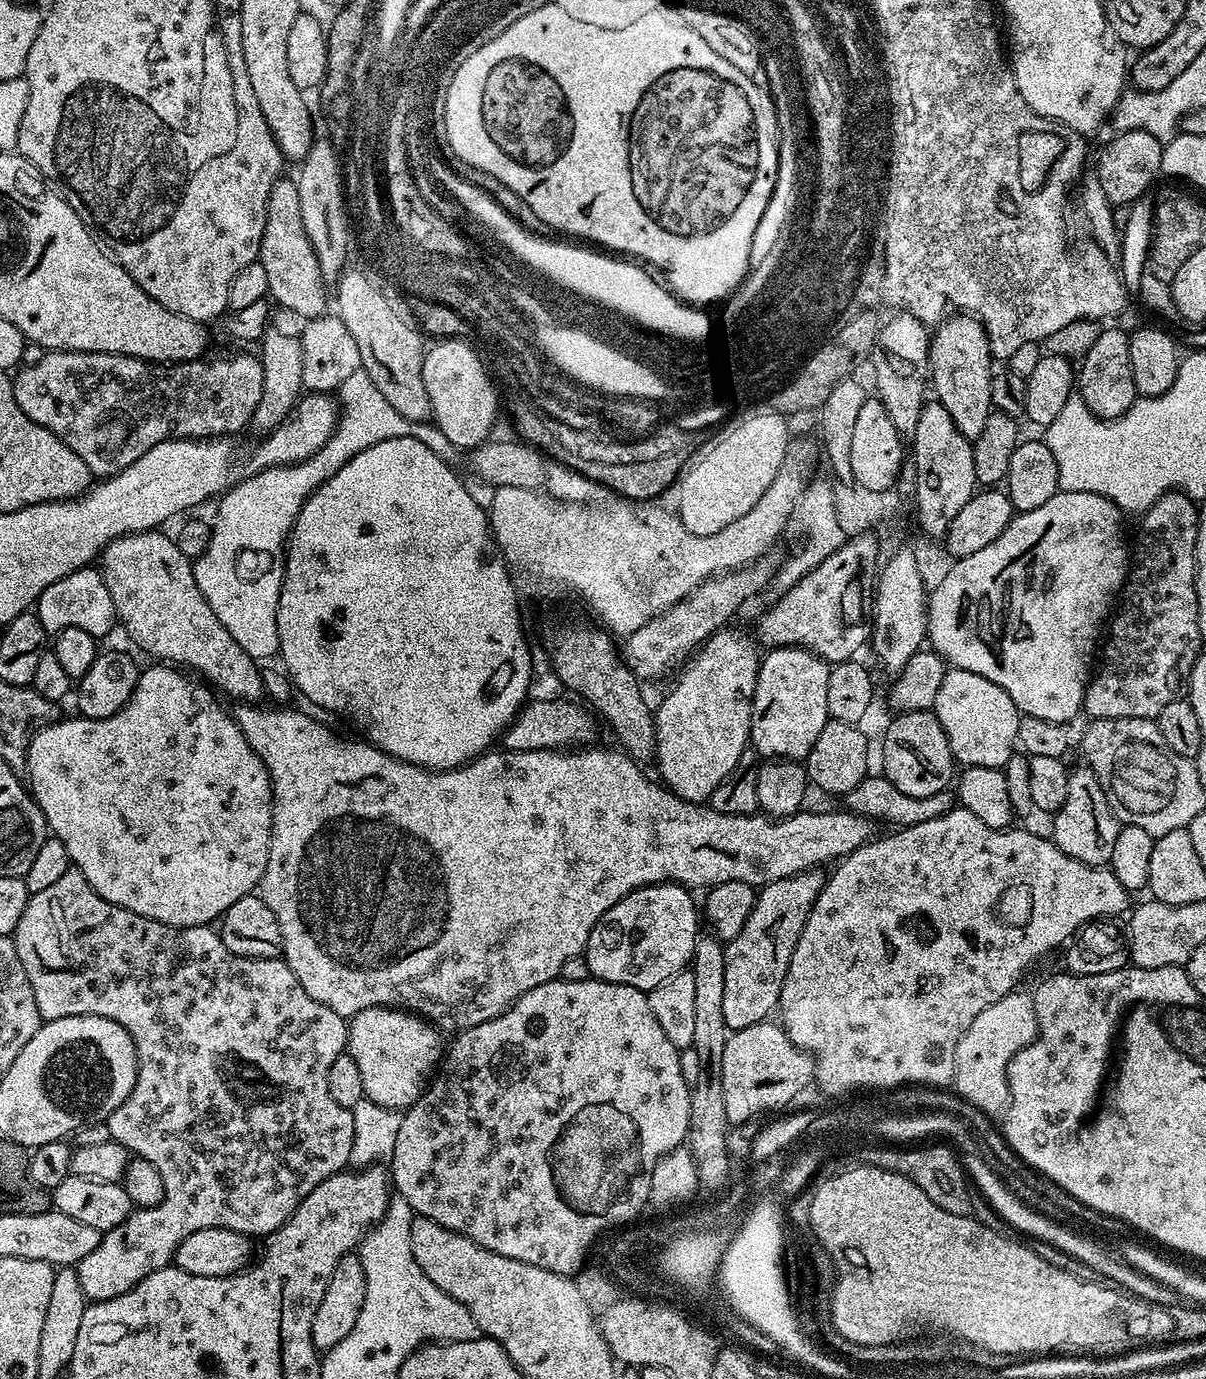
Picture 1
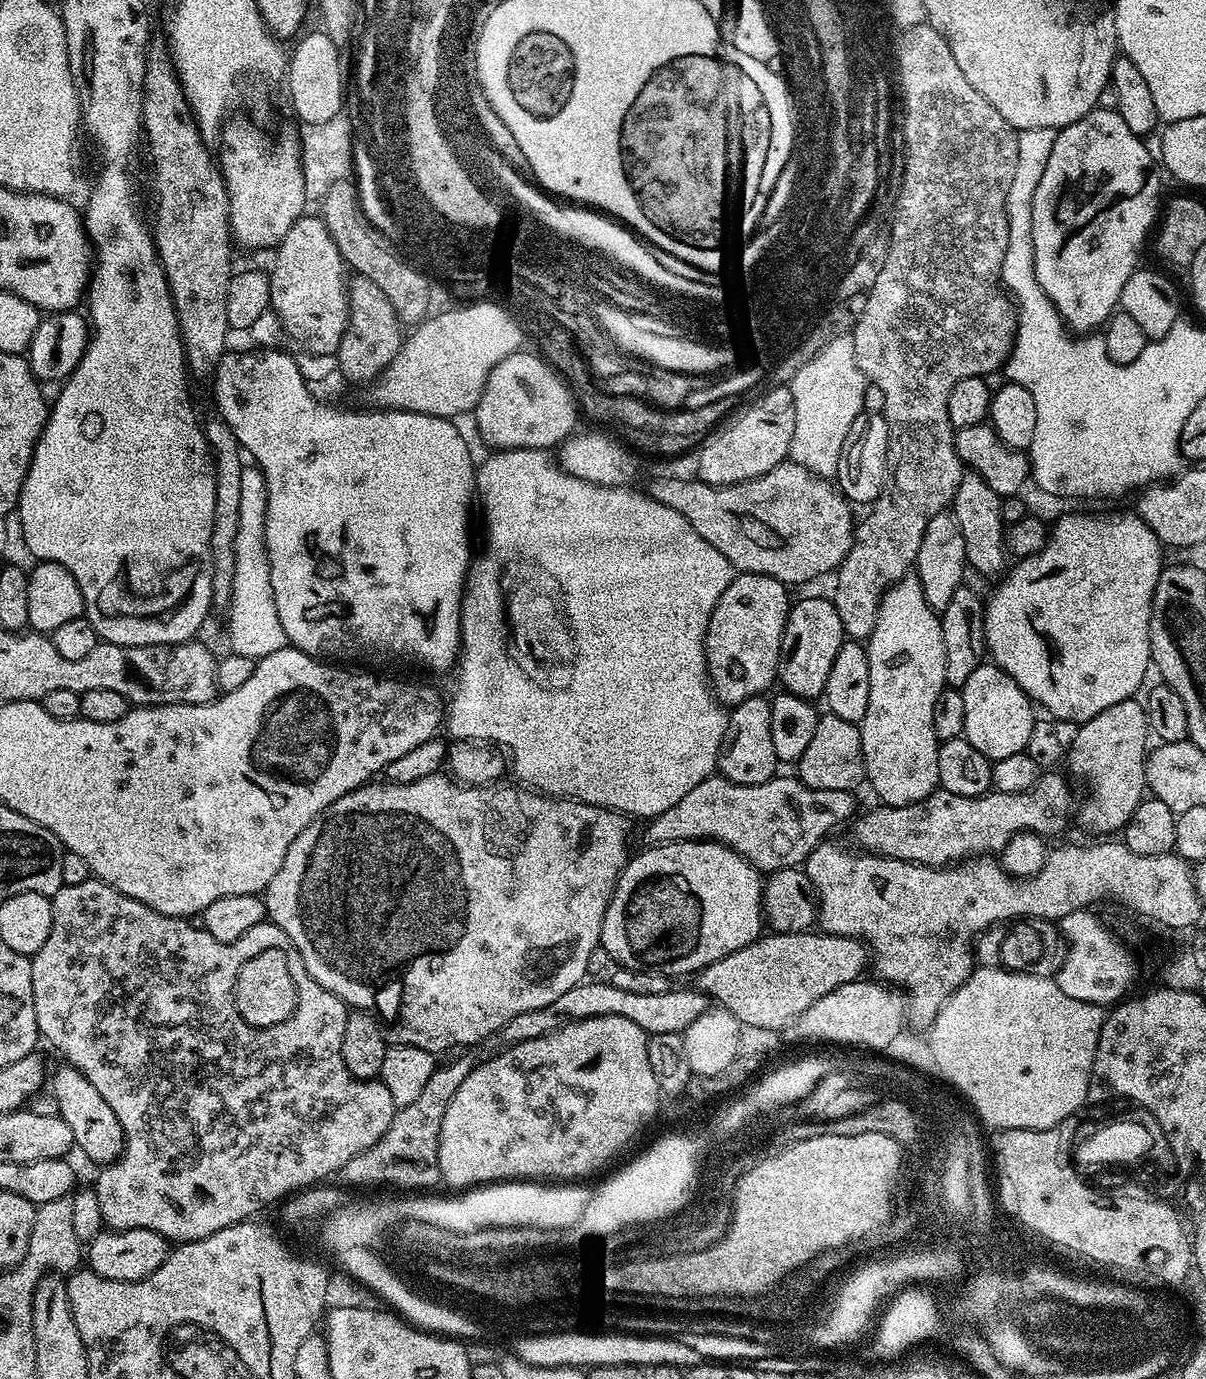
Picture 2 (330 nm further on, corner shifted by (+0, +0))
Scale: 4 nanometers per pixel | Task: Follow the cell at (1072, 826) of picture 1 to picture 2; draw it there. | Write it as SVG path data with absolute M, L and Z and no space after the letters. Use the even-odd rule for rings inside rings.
M1136 698L1118 702L1118 706L1094 714L1073 732L1072 745L1070 742L1066 748L1066 764L1088 787L1080 824L1092 832L1119 833L1146 796L1144 765L1150 748L1150 729L1143 703Z

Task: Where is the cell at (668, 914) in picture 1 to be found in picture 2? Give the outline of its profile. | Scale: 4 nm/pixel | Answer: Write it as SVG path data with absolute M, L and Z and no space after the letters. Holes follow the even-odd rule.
M676 840L673 844L658 844L645 847L645 849L645 852L640 852L637 856L635 853L624 865L624 871L620 874L620 881L616 883L616 888L612 891L612 897L608 903L600 931L602 947L608 951L609 957L619 967L656 968L659 972L665 972L670 978L684 976L687 972L695 974L701 968L710 966L710 962L718 962L718 958L726 958L726 954L734 954L734 950L742 950L742 946L754 942L762 935L762 929L766 924L762 907L762 873L746 857L739 856L733 848L728 848L724 844L717 844L714 840Z

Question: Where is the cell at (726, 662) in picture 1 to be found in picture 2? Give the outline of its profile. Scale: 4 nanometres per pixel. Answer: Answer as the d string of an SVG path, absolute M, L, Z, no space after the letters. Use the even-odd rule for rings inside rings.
M741 572L733 575L730 586L718 598L710 614L710 622L704 639L704 657L708 667L708 682L712 686L712 695L724 706L741 704L746 698L767 693L768 687L778 680L780 666L780 643L784 637L784 627L788 621L789 589L781 580L775 580L766 574Z

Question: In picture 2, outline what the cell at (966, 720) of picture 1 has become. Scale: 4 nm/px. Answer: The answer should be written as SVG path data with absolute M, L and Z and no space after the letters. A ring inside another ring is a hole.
M982 662L966 678L962 689L966 710L964 711L963 739L974 746L987 760L997 761L1010 758L1010 754L1018 754L1027 749L1030 732L1038 719L1034 714L1034 705L1027 694L1020 689L1018 682L1006 670L991 662Z

